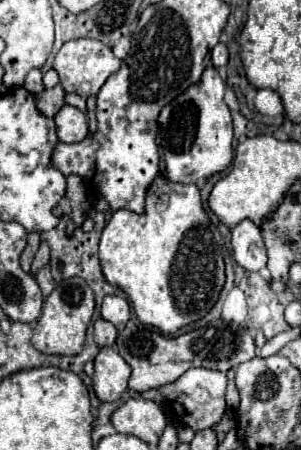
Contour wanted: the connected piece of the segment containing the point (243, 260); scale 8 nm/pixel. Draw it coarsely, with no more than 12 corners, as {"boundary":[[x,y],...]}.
{"boundary":[[251,220],[233,230],[233,256],[239,266],[259,272],[267,252],[259,226]]}

